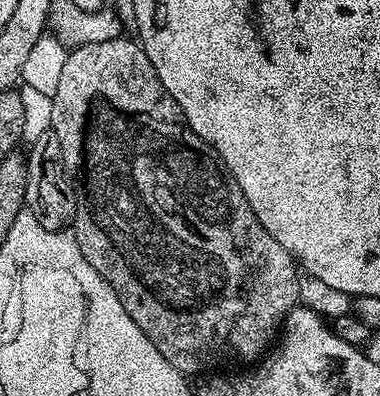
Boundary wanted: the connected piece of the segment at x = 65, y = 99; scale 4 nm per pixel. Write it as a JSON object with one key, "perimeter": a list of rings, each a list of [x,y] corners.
{"perimeter":[[[123,37],[73,48],[64,61],[60,85],[51,103],[51,128],[60,141],[66,173],[74,184],[74,199],[78,202],[72,230],[80,245],[80,253],[84,253],[88,265],[92,265],[92,269],[96,269],[96,273],[100,273],[100,277],[112,285],[124,309],[128,309],[128,317],[132,317],[132,321],[144,329],[152,345],[156,345],[156,349],[160,349],[160,353],[164,353],[164,357],[168,357],[168,361],[172,361],[172,365],[176,365],[176,369],[187,377],[193,377],[197,371],[210,373],[215,369],[226,369],[229,363],[253,364],[275,342],[280,328],[285,324],[286,314],[299,306],[300,268],[288,249],[284,249],[284,245],[280,245],[280,241],[276,241],[276,237],[272,237],[272,233],[260,225],[256,213],[252,213],[252,205],[248,205],[248,197],[244,197],[240,185],[230,176],[218,154],[199,137],[192,125],[188,125],[180,105],[176,105],[172,93],[164,89],[164,81],[160,81],[152,61],[148,61],[148,53],[142,44],[133,38]]]}

